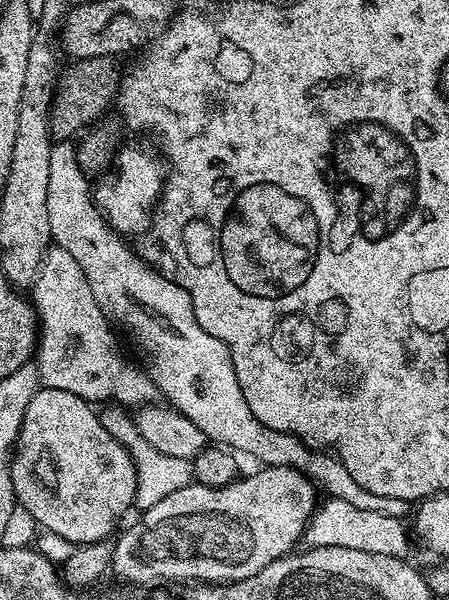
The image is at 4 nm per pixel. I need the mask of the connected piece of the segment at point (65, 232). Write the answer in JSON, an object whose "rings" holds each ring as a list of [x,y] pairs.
{"rings":[[[53,144],[46,211],[50,211],[53,242],[74,255],[104,314],[113,322],[121,321],[148,356],[146,369],[159,396],[166,397],[164,399],[173,408],[186,415],[186,419],[190,419],[194,427],[199,427],[209,442],[240,455],[245,453],[248,457],[257,457],[264,467],[294,468],[323,492],[325,489],[329,498],[340,498],[357,508],[382,512],[386,516],[406,518],[408,509],[410,513],[409,502],[371,494],[356,482],[350,471],[346,471],[339,457],[313,451],[294,434],[279,433],[254,419],[254,411],[250,411],[246,395],[242,395],[242,387],[238,387],[238,375],[234,375],[234,363],[226,343],[202,331],[188,292],[145,263],[134,252],[133,246],[131,249],[128,246],[131,244],[108,224],[96,205],[89,174],[80,165],[75,144]]]}

